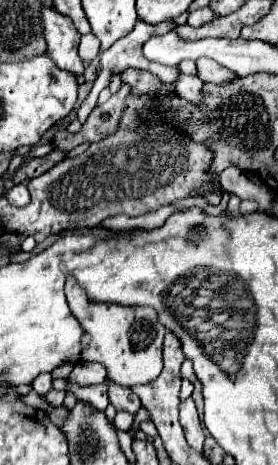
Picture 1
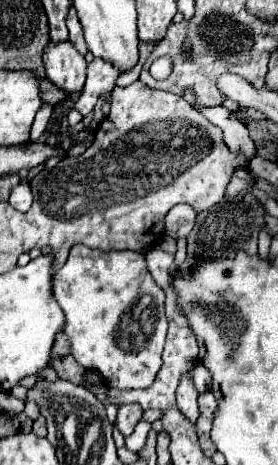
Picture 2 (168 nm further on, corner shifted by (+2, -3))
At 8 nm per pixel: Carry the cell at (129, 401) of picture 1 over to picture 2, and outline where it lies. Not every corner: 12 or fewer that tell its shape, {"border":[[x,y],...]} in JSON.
{"border":[[137,403],[119,407],[115,423],[123,437],[133,433],[143,409]]}

